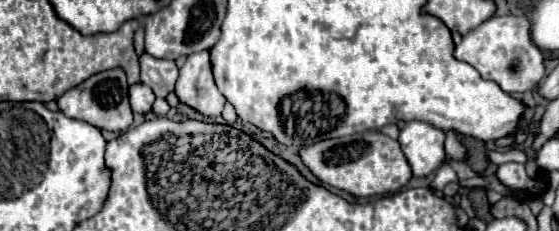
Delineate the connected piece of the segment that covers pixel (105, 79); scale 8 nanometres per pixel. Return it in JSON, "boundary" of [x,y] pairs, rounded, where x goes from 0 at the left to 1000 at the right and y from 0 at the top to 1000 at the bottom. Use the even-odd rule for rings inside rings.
{"boundary":[[[200,294],[200,303],[168,320],[165,338],[150,346],[147,364],[132,372],[129,390],[114,398],[100,433],[100,450],[114,502],[132,511],[132,519],[150,519],[179,563],[225,571],[236,537],[236,476],[229,450],[229,346],[215,294]]]}

